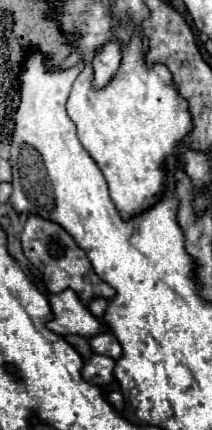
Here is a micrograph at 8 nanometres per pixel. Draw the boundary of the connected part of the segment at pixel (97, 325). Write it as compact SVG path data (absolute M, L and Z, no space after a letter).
M65 289L57 295L49 295L49 307L51 319L47 321L47 327L57 335L75 333L81 337L93 337L105 331L103 323L89 313L85 303L81 303L71 289Z

